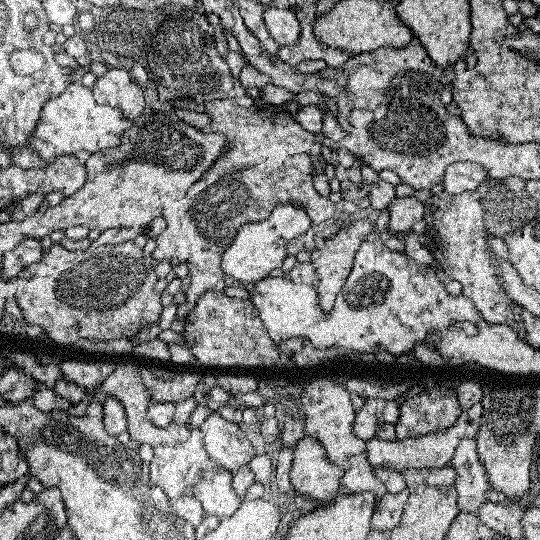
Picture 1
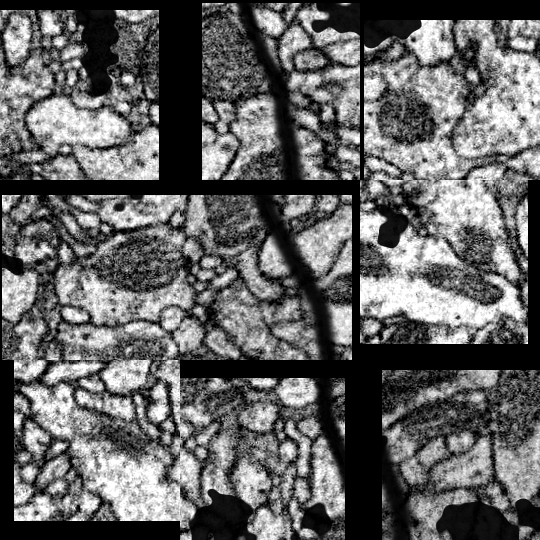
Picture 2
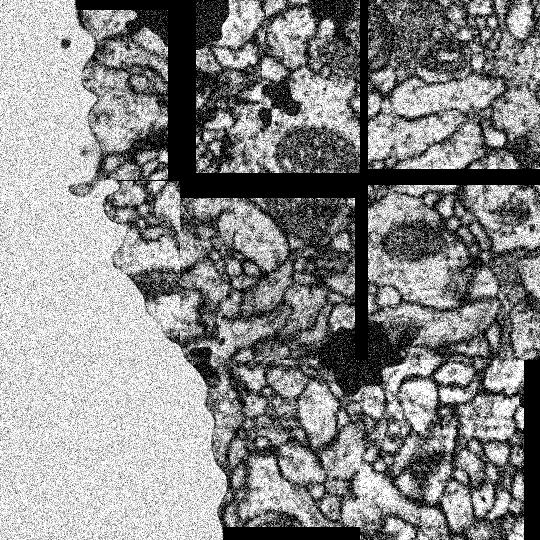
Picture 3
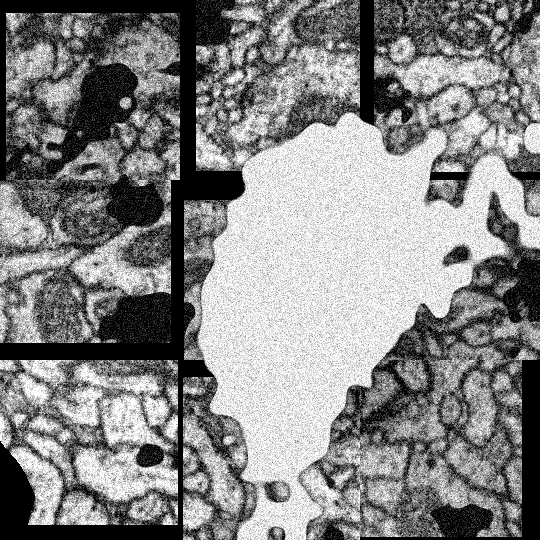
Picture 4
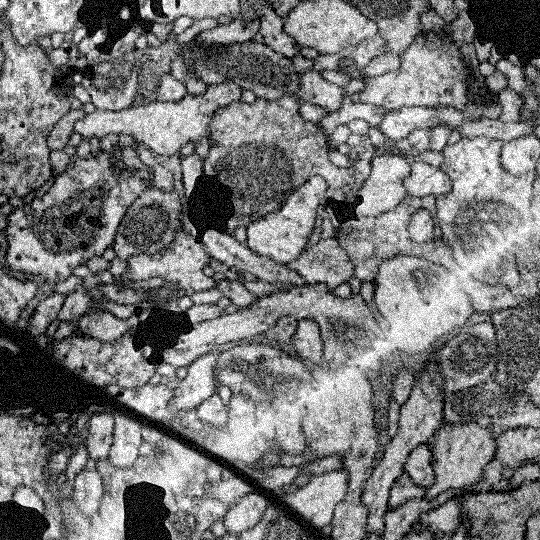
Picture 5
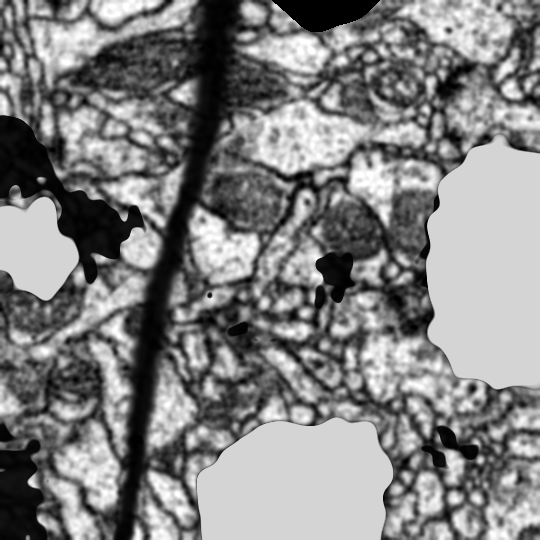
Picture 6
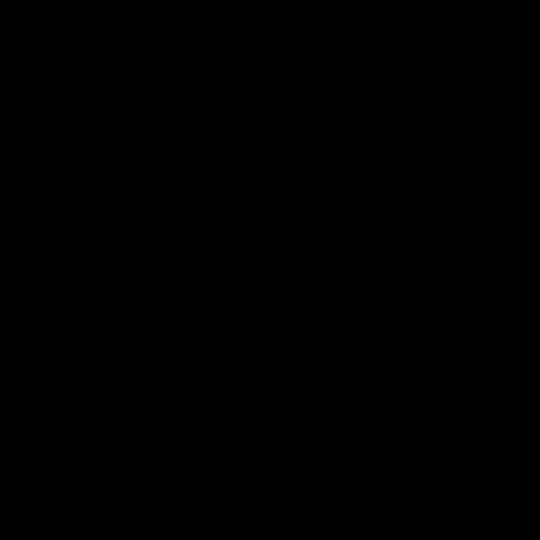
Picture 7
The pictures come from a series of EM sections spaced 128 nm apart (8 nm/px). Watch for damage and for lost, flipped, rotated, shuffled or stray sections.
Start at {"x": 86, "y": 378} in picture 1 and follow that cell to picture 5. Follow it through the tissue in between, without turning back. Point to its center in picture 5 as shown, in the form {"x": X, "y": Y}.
{"x": 127, "y": 437}

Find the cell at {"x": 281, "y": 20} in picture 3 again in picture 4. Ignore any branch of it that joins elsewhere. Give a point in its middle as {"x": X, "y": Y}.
{"x": 282, "y": 31}

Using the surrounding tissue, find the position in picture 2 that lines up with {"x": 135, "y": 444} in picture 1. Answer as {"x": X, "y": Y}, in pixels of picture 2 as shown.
{"x": 169, "y": 429}

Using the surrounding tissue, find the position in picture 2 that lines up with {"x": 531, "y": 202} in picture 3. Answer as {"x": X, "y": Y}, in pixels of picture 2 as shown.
{"x": 31, "y": 222}

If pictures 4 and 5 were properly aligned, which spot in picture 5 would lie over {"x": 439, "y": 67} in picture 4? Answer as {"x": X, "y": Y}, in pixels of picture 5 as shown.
{"x": 131, "y": 118}

